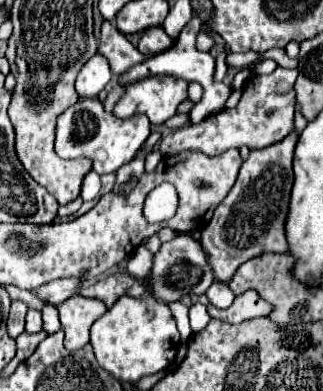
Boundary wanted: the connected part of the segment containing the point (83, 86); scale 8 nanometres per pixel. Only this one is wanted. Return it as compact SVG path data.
M97 52L79 72L77 76L77 82L75 82L75 88L79 92L81 98L89 96L89 98L95 98L103 88L105 84L111 80L111 70L109 70L109 62L105 58L101 58L101 54Z

